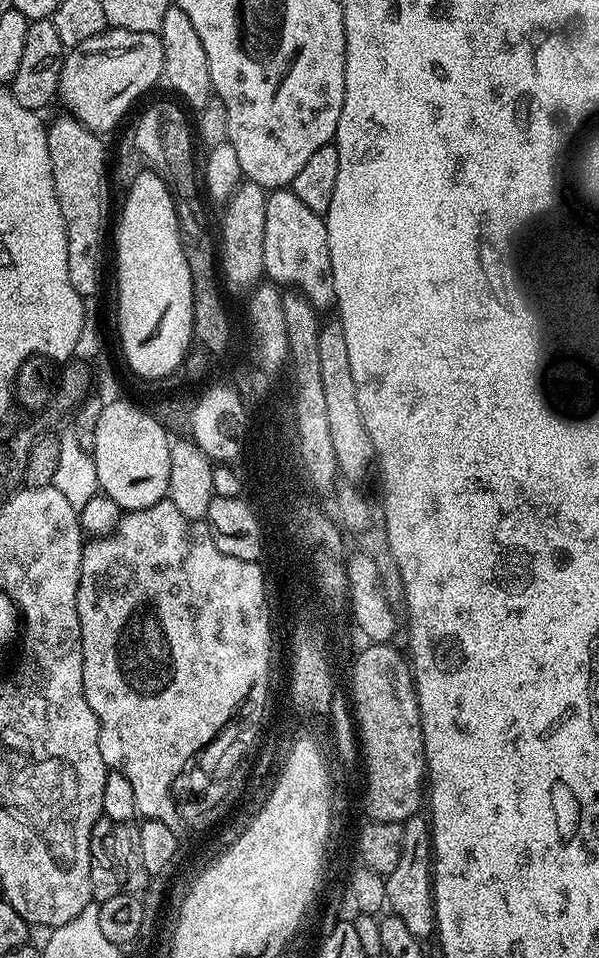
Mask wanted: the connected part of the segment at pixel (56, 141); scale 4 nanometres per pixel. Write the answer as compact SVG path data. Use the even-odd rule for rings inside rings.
M63 115L53 124L49 123L47 130L54 190L66 222L66 270L70 274L70 286L74 286L80 296L96 296L100 288L100 271L104 268L104 239L110 236L110 156L104 153L104 144L100 141L103 139L97 133L90 131L75 116Z

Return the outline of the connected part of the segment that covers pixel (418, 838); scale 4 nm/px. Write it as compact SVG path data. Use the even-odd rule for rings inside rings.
M417 814L403 823L402 855L398 858L398 866L394 866L394 870L386 877L386 898L391 915L402 918L410 934L414 934L421 942L428 942L436 932L436 903L432 897L434 853L430 824L422 817Z

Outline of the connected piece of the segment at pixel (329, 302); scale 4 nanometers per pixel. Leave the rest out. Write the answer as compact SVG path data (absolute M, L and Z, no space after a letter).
M291 187L278 188L268 192L266 234L262 238L262 262L264 263L264 276L271 283L302 293L317 310L331 309L335 305L334 274L330 266L328 226L325 217L314 214L314 210L310 210L310 206L305 206L299 200L298 194L292 192Z

